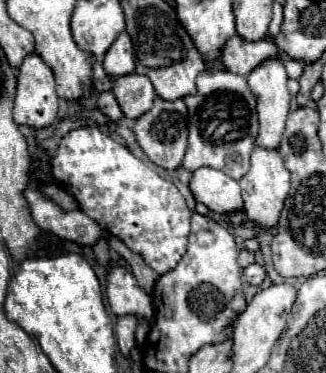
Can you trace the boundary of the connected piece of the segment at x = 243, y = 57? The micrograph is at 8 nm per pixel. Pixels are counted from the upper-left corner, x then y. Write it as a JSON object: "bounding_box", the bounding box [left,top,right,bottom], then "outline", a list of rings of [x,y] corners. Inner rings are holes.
{"bounding_box":[222,35,280,75],"outline":[[[234,35],[228,39],[222,51],[222,63],[228,71],[238,75],[248,75],[254,71],[260,63],[264,63],[270,57],[278,57],[280,49],[274,41],[260,39],[260,41],[246,41],[240,35]]]}

